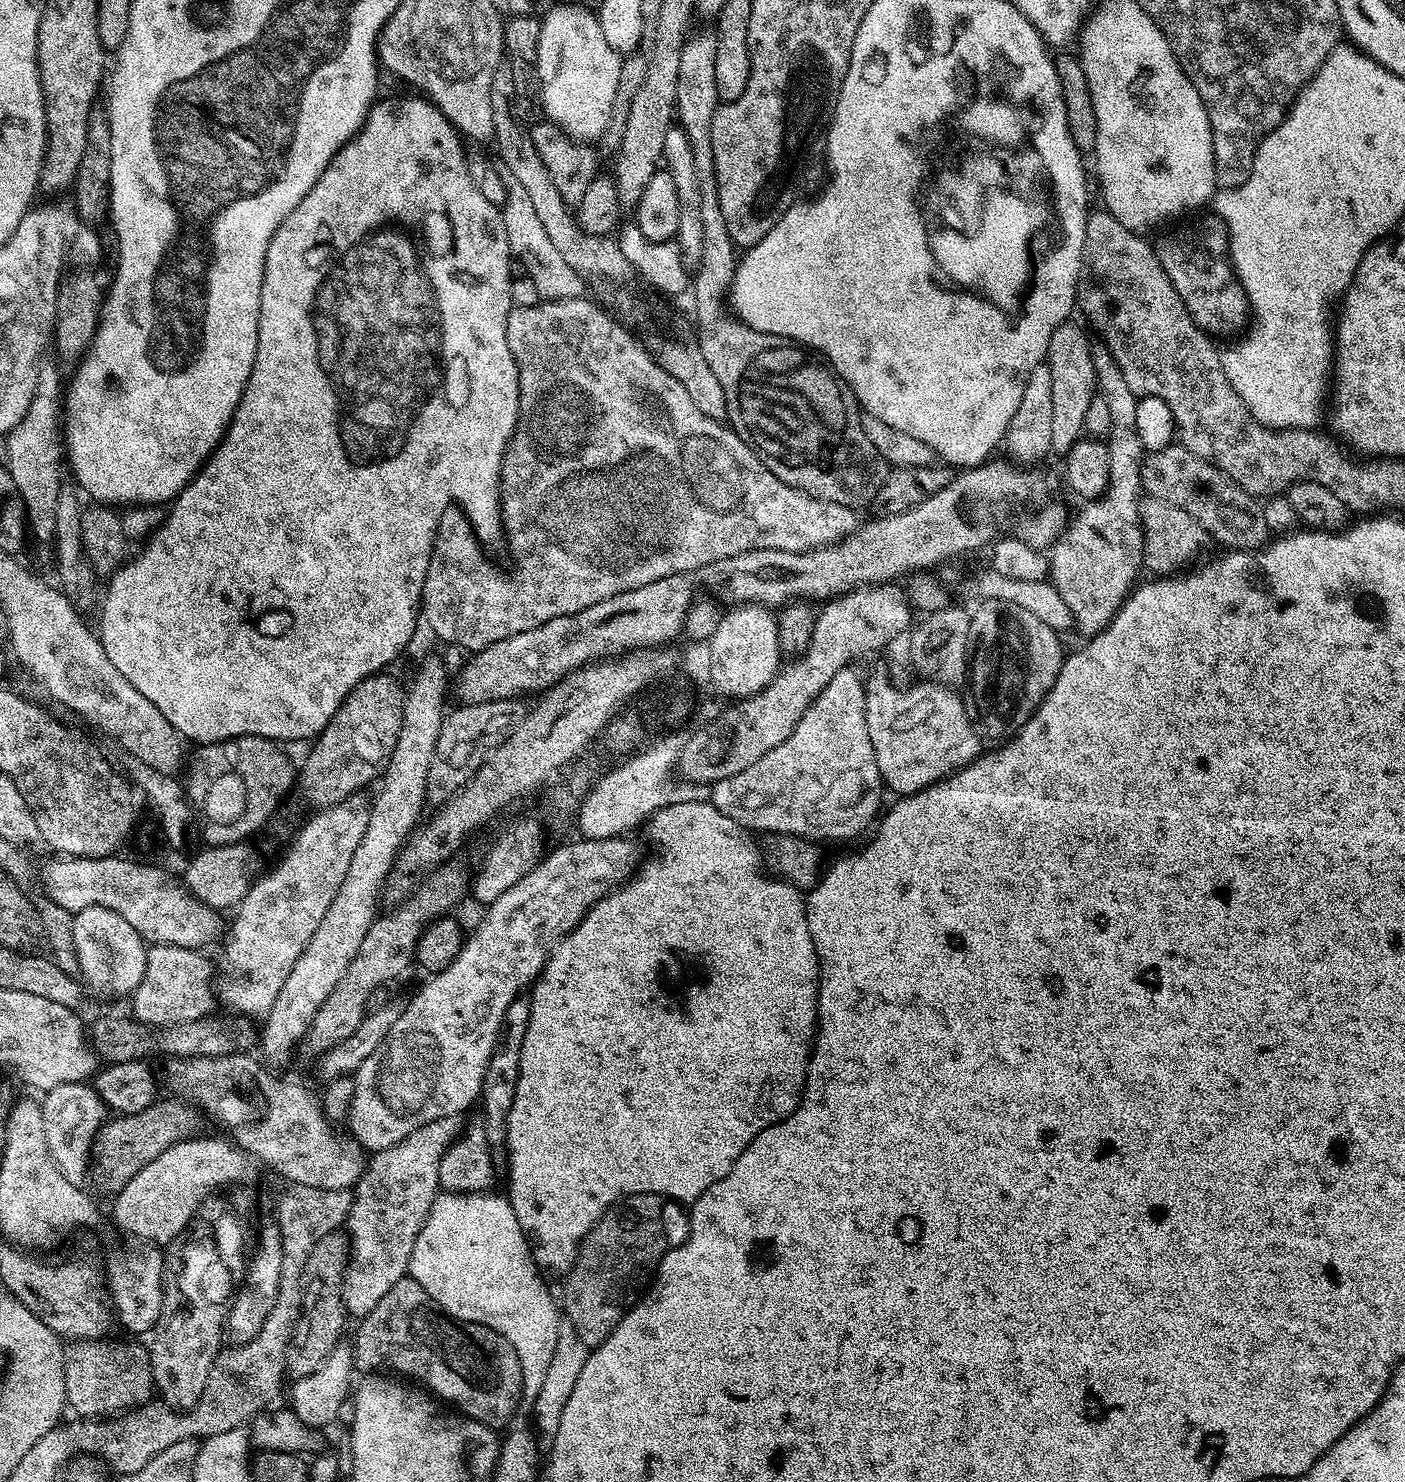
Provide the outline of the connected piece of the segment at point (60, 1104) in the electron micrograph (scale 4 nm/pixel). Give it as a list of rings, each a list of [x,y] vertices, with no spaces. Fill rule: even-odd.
[[[66,1082],[54,1086],[43,1093],[40,1109],[42,1110],[42,1126],[46,1132],[46,1146],[50,1150],[52,1161],[67,1180],[83,1185],[90,1172],[92,1143],[110,1110],[102,1102],[95,1087],[88,1082],[79,1084]]]

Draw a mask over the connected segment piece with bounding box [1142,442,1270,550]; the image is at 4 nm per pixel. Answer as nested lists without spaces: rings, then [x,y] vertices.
[[[1173,442],[1169,448],[1163,448],[1157,452],[1149,452],[1145,455],[1142,466],[1142,489],[1151,499],[1170,502],[1170,506],[1178,506],[1178,510],[1186,510],[1190,518],[1194,518],[1205,530],[1213,541],[1217,540],[1228,550],[1255,550],[1264,547],[1269,543],[1270,531],[1263,517],[1262,504],[1255,496],[1251,496],[1238,482],[1234,482],[1218,466],[1198,458],[1190,450],[1186,450],[1184,445]]]

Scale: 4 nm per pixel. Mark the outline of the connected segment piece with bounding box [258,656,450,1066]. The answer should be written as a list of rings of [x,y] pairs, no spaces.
[[[432,656],[417,670],[412,685],[407,685],[402,734],[398,734],[398,746],[394,746],[394,754],[384,770],[384,785],[381,786],[376,801],[371,801],[366,834],[362,842],[358,842],[358,850],[354,850],[350,870],[346,872],[346,878],[338,894],[334,896],[330,910],[326,910],[326,918],[322,918],[318,930],[314,930],[314,938],[310,938],[298,962],[294,962],[294,970],[290,970],[286,982],[282,982],[282,990],[278,990],[274,1006],[270,1006],[268,1015],[263,1017],[264,1029],[259,1029],[258,1047],[264,1051],[269,1065],[286,1063],[296,1044],[298,1048],[308,1032],[314,1014],[318,1014],[318,1006],[322,1006],[322,1002],[330,998],[330,990],[338,986],[342,974],[346,974],[346,966],[350,966],[354,954],[358,954],[358,946],[362,946],[366,930],[370,930],[370,926],[378,918],[376,903],[380,900],[380,891],[385,891],[392,864],[422,820],[420,811],[424,808],[424,796],[426,800],[429,795],[430,762],[434,758],[434,746],[438,742],[438,734],[446,715],[444,699],[447,696],[450,696],[450,676],[448,680],[443,662]]]

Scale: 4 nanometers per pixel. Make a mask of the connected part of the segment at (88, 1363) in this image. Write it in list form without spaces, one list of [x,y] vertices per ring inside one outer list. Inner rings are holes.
[[[101,1338],[99,1340],[78,1340],[69,1343],[66,1348],[66,1398],[68,1399],[67,1407],[76,1411],[75,1415],[80,1418],[107,1418],[117,1415],[121,1412],[127,1412],[133,1408],[140,1407],[141,1404],[149,1403],[154,1396],[154,1385],[152,1383],[152,1367],[150,1366],[150,1354],[147,1347],[142,1343],[139,1344],[139,1339],[128,1338],[132,1340],[112,1340],[113,1338]]]

